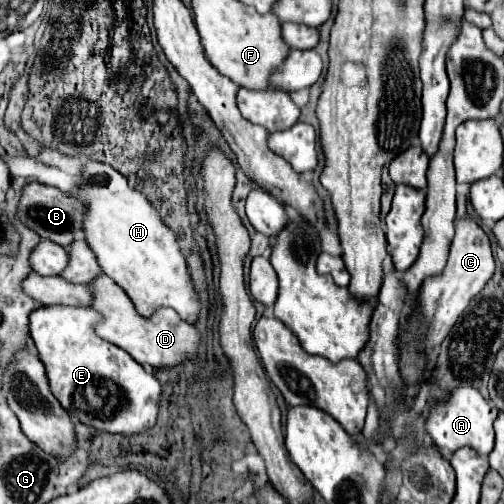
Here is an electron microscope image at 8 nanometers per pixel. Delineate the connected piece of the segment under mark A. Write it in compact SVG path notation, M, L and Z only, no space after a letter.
M458 386L452 388L448 398L442 402L436 402L424 422L426 432L432 436L434 444L444 450L444 452L454 452L462 446L474 446L474 450L478 450L478 454L488 456L494 448L494 420L498 416L498 410L494 406L490 406L488 400L484 400L484 396L470 386Z

